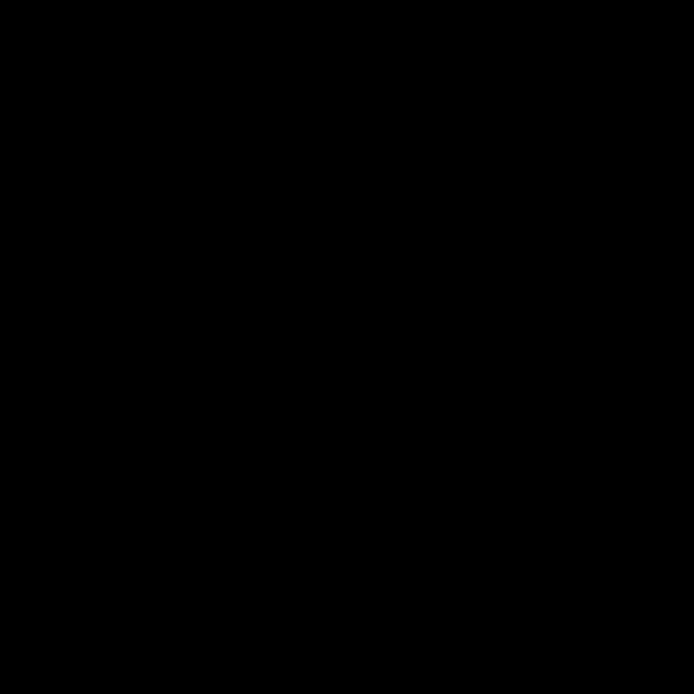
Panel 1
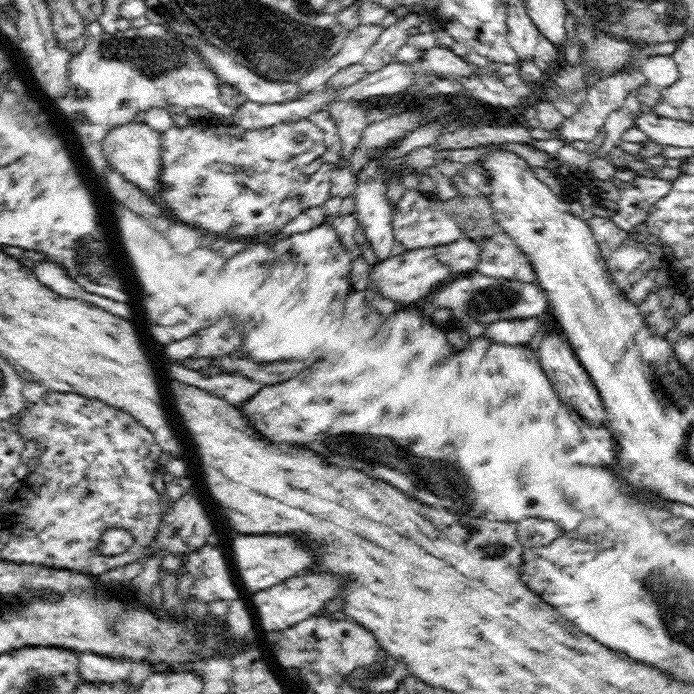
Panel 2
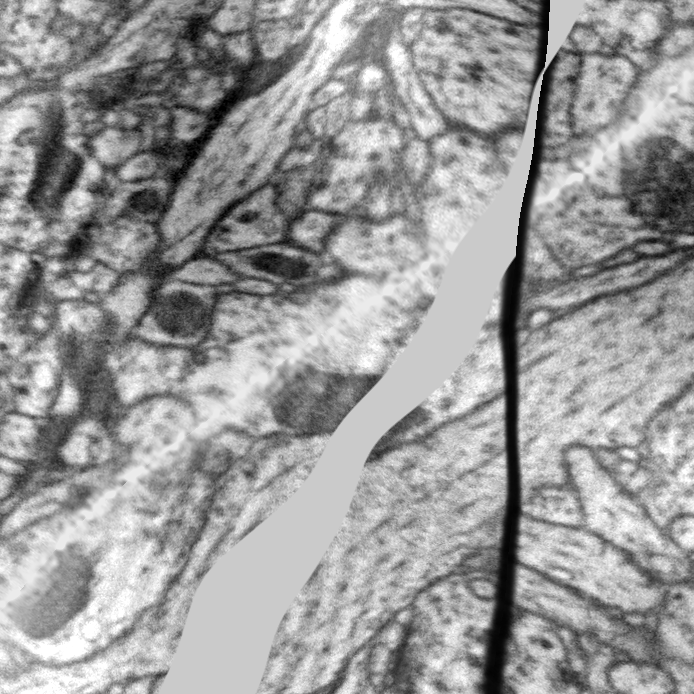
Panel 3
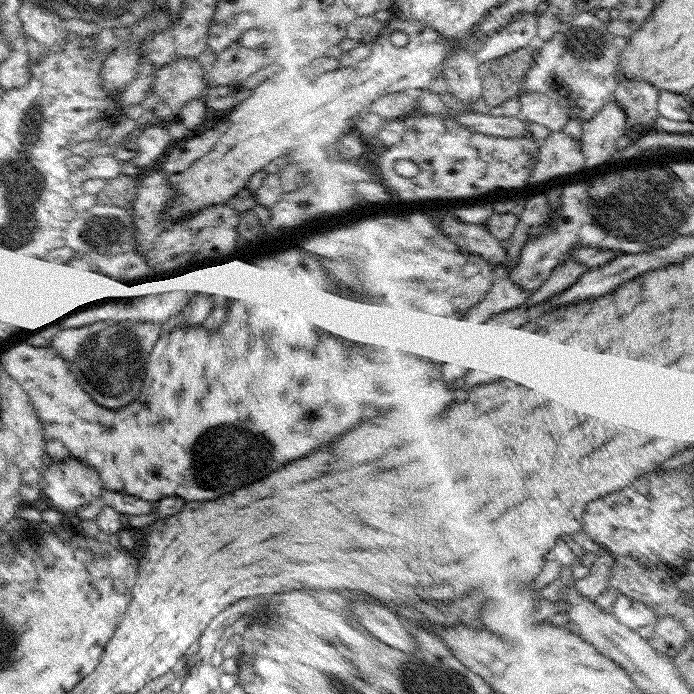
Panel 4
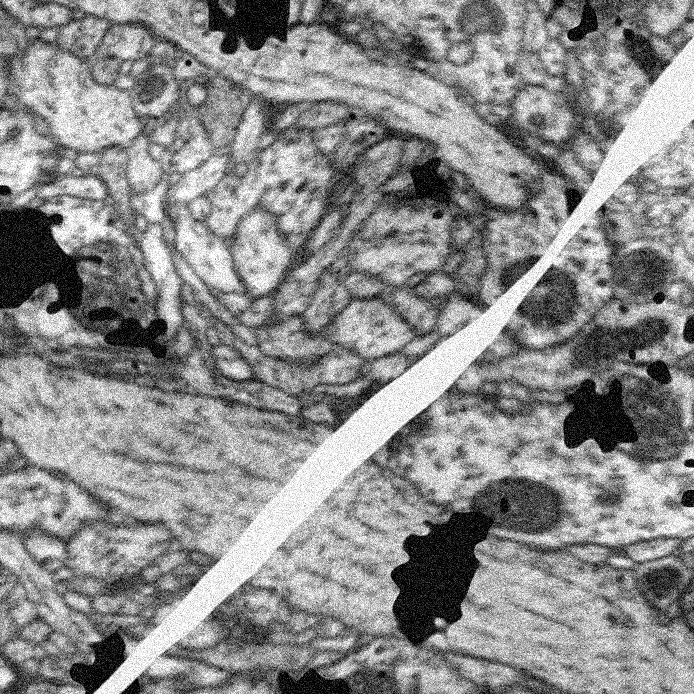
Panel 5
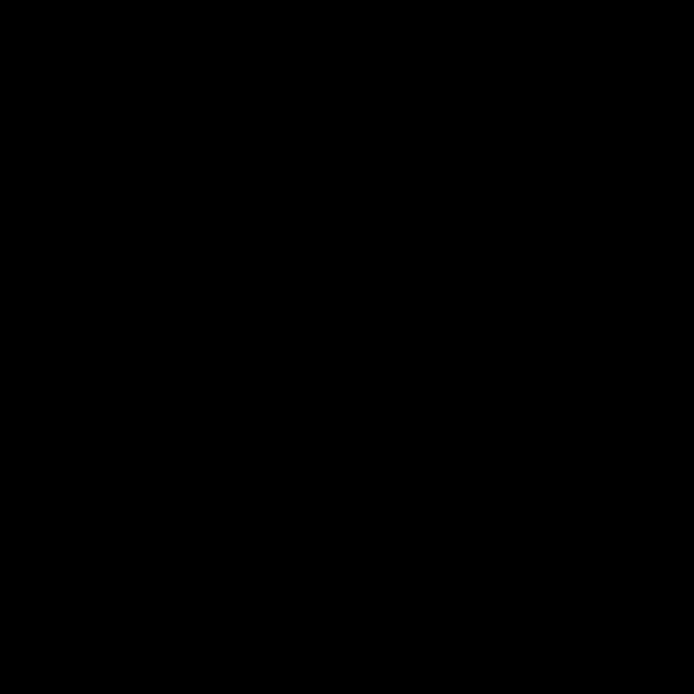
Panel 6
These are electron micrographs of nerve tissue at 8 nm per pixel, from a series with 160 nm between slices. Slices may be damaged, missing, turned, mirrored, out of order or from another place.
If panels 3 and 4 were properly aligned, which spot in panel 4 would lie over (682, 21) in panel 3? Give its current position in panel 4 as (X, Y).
(632, 74)

